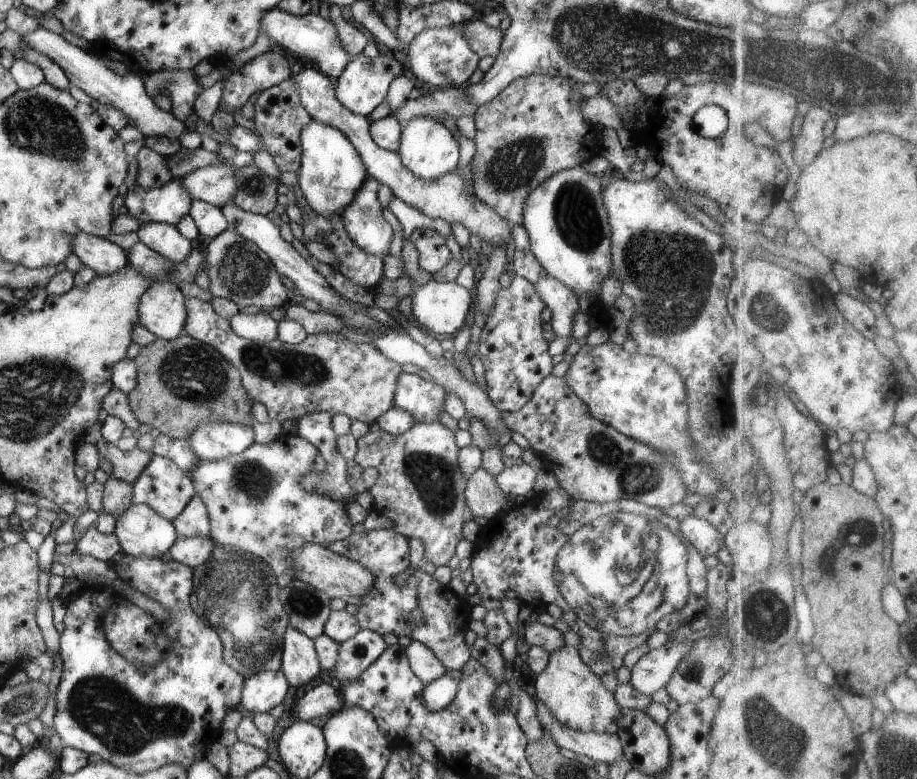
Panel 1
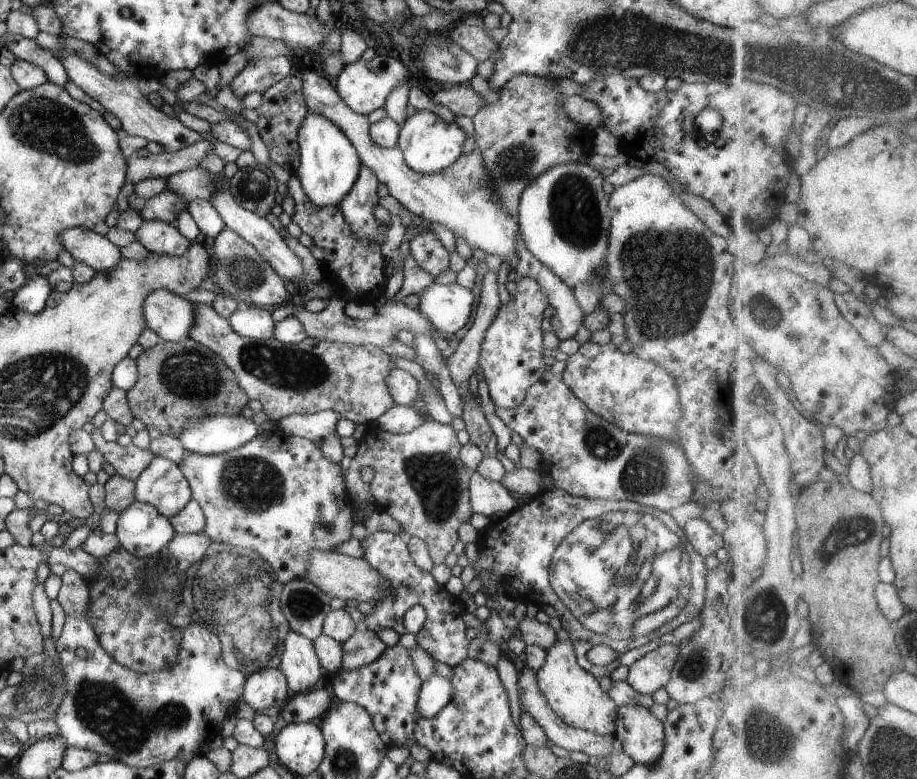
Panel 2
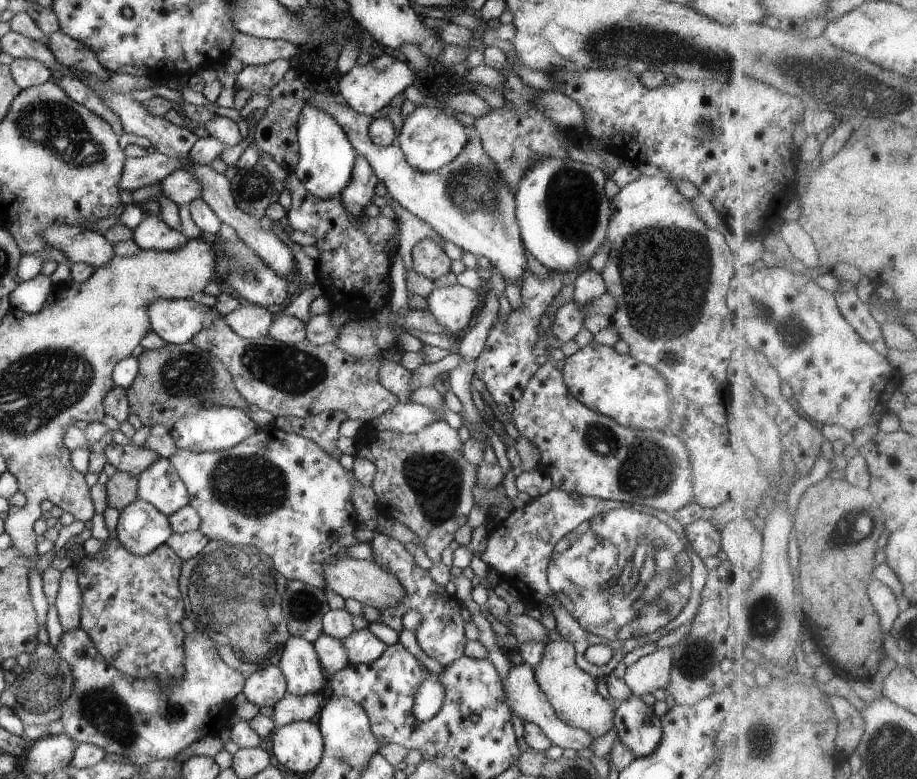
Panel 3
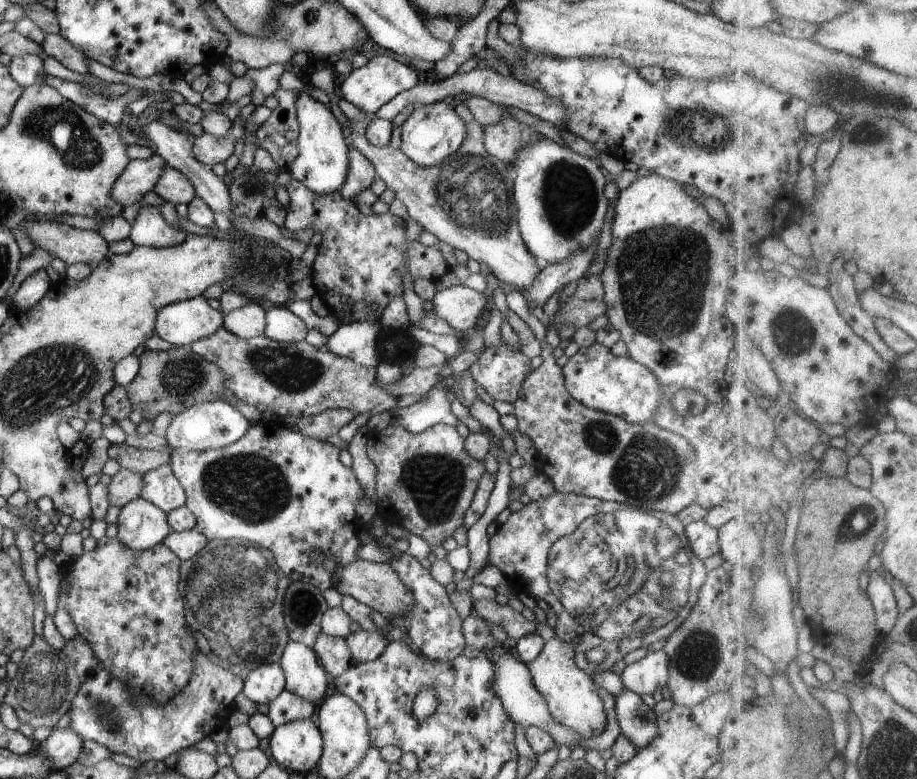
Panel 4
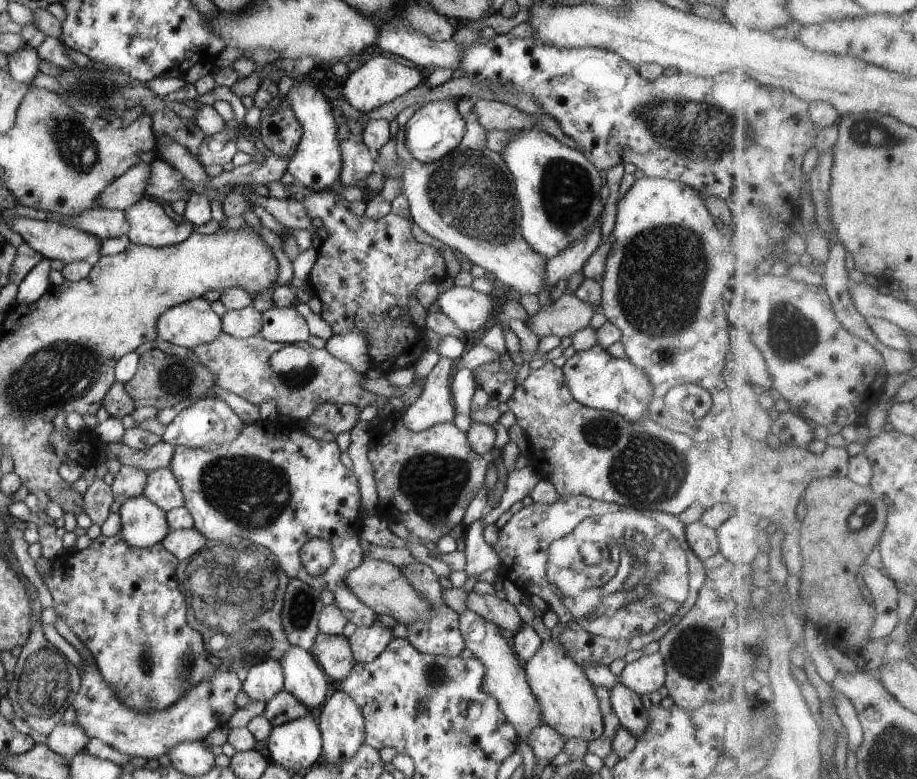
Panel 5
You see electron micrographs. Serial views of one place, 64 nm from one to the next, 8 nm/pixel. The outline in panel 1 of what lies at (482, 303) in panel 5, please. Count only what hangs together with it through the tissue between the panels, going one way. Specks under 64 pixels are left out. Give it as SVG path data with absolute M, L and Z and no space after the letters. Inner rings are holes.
M428 281L412 294L412 313L434 334L454 334L472 310L472 294L456 282Z

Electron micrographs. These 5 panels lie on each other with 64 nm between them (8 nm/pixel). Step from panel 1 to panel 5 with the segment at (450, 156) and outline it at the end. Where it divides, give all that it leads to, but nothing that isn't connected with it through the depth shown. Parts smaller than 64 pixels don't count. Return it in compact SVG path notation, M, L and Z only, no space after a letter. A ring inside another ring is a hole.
M451 99L430 101L417 110L405 124L405 143L412 156L422 164L434 162L450 153L460 144L465 133L465 120L457 103Z

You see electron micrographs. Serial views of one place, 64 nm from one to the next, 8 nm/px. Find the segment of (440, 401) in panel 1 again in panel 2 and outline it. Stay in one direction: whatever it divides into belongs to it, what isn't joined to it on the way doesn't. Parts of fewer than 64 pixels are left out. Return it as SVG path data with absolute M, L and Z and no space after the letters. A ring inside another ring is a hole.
M394 367L385 378L388 390L396 405L418 407L426 416L429 416L420 394L418 394L418 382L408 371Z

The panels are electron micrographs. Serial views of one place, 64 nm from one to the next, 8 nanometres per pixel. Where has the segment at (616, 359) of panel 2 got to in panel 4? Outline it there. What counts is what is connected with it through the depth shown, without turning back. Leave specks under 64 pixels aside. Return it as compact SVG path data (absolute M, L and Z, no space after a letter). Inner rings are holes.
M596 342L588 348L579 348L561 369L566 390L580 404L619 416L632 424L655 422L654 411L663 399L660 383L649 368L630 357L617 357L608 347Z

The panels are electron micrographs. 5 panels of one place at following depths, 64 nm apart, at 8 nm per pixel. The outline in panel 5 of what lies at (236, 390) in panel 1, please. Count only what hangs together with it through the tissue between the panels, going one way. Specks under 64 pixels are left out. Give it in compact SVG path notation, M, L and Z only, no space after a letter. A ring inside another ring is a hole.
M154 348L139 356L138 370L134 378L125 384L126 392L134 401L136 409L152 406L159 410L186 400L191 403L198 402L201 398L206 398L207 392L214 387L216 387L216 374L202 362L168 356Z

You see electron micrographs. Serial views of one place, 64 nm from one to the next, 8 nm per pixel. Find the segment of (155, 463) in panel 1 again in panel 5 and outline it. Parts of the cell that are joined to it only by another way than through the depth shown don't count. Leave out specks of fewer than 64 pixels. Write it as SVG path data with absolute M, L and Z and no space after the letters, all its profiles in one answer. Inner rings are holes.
M169 467L147 473L143 495L165 513L175 508L184 507L184 494Z

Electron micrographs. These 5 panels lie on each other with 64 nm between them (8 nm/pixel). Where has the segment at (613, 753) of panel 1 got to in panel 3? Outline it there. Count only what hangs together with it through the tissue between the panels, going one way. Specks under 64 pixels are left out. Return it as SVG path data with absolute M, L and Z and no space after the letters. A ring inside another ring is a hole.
M522 663L521 665L511 666L508 676L506 676L505 680L501 680L501 684L506 696L506 704L514 716L525 720L526 723L534 723L539 726L553 745L558 745L564 749L572 748L572 750L576 750L580 754L586 755L590 753L590 744L594 738L582 729L568 726L555 715L546 695L539 689L533 668L530 665Z

